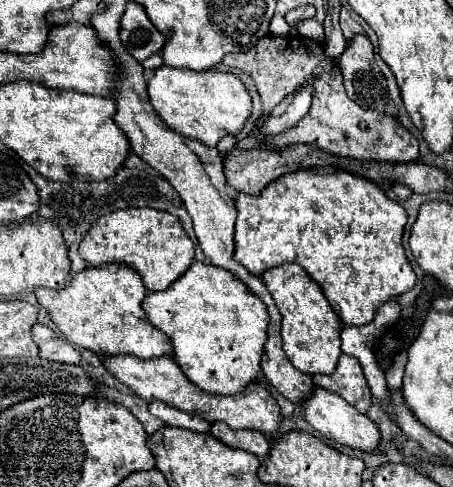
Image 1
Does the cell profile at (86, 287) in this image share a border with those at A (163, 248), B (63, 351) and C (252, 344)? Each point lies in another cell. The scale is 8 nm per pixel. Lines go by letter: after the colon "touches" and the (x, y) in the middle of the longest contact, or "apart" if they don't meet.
A: touches (125, 266)
B: touches (69, 341)
C: touches (156, 326)

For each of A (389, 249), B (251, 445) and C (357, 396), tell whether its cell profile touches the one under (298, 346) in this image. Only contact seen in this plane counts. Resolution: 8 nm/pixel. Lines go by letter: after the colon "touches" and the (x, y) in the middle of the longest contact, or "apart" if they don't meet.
A: touches (315, 282)
B: apart
C: touches (332, 372)

